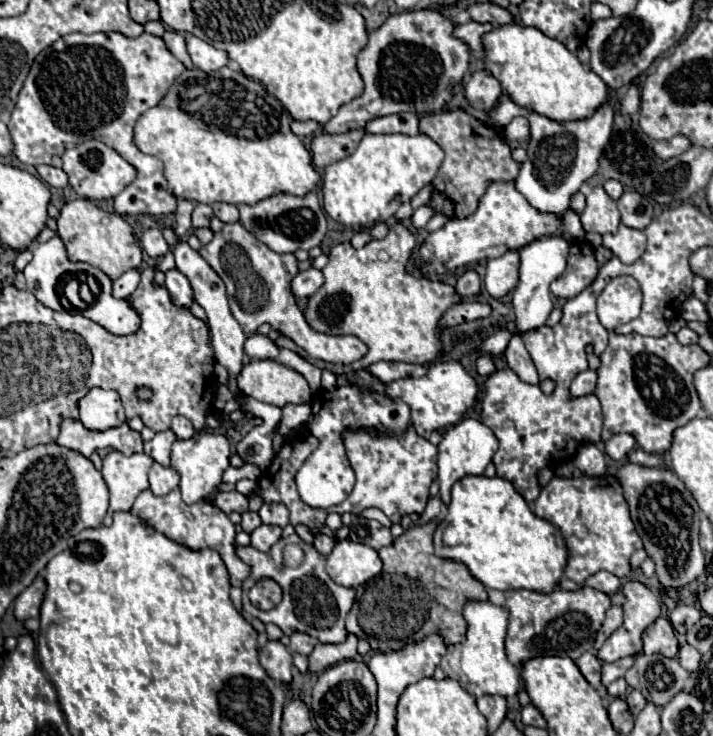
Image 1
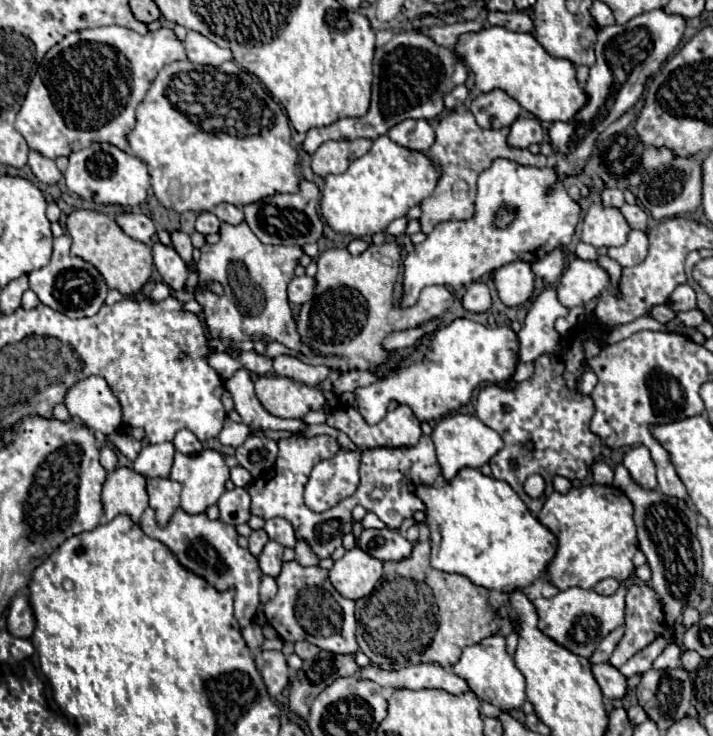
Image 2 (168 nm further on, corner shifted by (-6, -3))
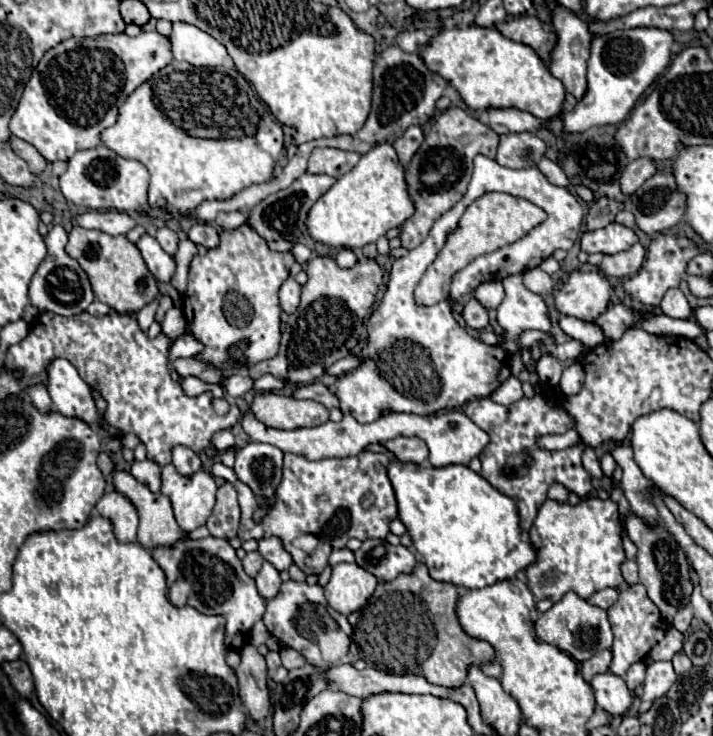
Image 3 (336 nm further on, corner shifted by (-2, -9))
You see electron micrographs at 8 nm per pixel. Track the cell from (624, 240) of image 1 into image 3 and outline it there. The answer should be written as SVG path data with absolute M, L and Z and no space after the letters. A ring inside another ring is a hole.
M634 243L630 249L616 253L616 255L604 255L600 269L608 277L632 277L644 263L644 247L640 243Z

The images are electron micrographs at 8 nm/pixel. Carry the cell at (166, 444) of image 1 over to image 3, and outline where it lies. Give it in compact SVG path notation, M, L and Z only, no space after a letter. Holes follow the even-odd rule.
M150 459L134 461L130 473L134 475L136 481L148 485L154 493L160 491L160 473L162 473L162 467L156 461L150 461Z

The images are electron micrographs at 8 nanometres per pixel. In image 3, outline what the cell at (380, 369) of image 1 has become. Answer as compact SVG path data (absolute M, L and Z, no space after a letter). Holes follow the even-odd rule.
M310 383L310 385L304 385L300 387L292 397L296 399L314 399L314 401L320 401L324 407L332 409L332 407L338 407L338 397L336 393L330 391L330 387L326 387L324 383Z

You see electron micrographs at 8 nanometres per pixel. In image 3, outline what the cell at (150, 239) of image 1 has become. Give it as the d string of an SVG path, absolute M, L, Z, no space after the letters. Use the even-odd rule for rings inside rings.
M90 211L84 215L78 215L74 219L76 225L86 229L98 229L108 235L126 235L130 229L136 227L136 219L132 219L128 213L120 211Z

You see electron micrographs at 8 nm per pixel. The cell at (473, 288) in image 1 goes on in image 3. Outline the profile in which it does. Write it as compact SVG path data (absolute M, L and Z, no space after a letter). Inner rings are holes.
M474 297L464 305L462 317L464 317L466 325L472 327L472 329L478 329L478 331L480 331L480 329L488 327L488 311L486 311L486 309L480 305L480 301L474 299Z

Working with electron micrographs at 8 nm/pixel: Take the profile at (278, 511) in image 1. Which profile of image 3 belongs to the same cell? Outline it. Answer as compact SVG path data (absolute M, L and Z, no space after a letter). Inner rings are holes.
M264 537L258 541L258 551L266 561L270 561L278 571L284 571L292 563L292 555L284 549L280 537Z

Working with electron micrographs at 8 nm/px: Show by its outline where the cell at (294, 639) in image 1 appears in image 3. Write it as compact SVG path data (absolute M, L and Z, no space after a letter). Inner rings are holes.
M282 647L282 649L280 649L280 657L282 657L282 665L284 665L286 669L298 669L298 667L304 667L304 665L306 665L306 659L304 659L296 649Z

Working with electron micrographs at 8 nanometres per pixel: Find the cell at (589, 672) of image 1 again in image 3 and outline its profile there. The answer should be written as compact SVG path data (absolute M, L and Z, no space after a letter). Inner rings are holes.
M610 671L594 675L590 685L596 695L596 703L610 715L624 715L632 705L632 693L628 691L624 679Z

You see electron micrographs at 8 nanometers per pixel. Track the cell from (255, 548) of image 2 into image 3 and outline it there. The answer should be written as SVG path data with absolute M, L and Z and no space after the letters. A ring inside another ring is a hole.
M250 551L250 553L246 553L246 557L242 559L244 571L246 571L250 577L254 577L254 575L260 571L262 561L264 561L264 559L260 557L260 551Z

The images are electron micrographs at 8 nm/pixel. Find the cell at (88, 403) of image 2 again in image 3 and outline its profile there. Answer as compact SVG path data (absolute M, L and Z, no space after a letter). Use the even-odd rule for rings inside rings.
M64 359L48 365L48 393L58 413L82 419L84 423L100 429L102 419L90 391L90 385L78 375L76 367Z

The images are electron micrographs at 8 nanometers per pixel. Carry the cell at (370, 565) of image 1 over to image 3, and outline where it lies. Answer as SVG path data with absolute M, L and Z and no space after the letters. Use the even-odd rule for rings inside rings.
M338 563L324 587L328 605L338 613L350 615L366 605L376 589L378 579L356 563Z

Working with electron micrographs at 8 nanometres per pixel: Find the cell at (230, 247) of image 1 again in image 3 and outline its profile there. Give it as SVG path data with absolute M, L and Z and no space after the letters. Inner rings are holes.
M242 225L242 227L232 229L232 231L220 231L220 245L218 245L218 247L210 249L206 255L194 255L194 259L192 259L192 263L190 263L190 273L188 273L188 289L186 289L186 293L184 293L184 299L186 299L186 301L184 301L184 315L186 315L186 321L188 321L188 325L190 325L192 335L204 345L204 353L202 353L200 357L204 357L206 361L210 361L210 363L214 363L214 365L218 365L218 367L226 365L226 367L232 367L232 369L236 371L238 367L254 365L256 361L270 359L270 357L274 357L274 355L278 353L278 347L280 347L280 313L282 313L280 303L278 303L278 291L280 291L280 285L288 279L288 273L290 273L290 267L294 265L294 261L296 261L296 259L294 259L292 253L278 253L278 251L272 251L272 249L266 245L266 241L264 241L256 231L252 231L248 225Z

